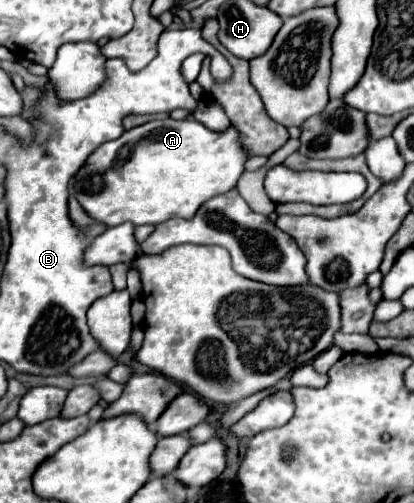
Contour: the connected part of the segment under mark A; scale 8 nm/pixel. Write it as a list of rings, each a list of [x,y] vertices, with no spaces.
[[[192,116],[186,120],[154,120],[132,130],[126,130],[120,138],[110,140],[94,150],[80,166],[74,176],[74,192],[78,204],[84,212],[102,222],[104,226],[118,226],[122,222],[134,222],[134,226],[142,224],[162,224],[170,218],[194,218],[196,210],[210,198],[232,190],[244,172],[246,152],[240,148],[238,132],[230,126],[228,132],[212,132],[196,122]]]

